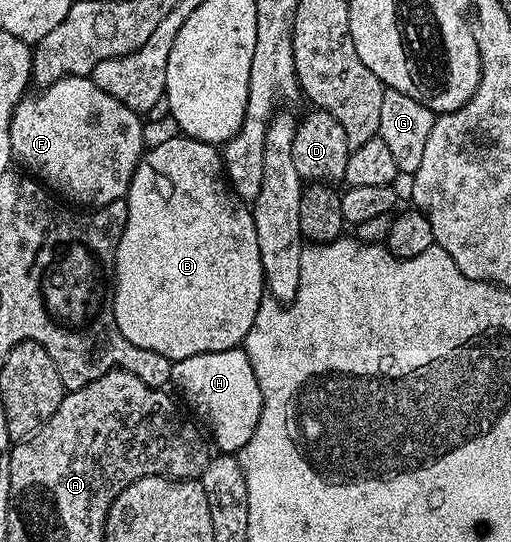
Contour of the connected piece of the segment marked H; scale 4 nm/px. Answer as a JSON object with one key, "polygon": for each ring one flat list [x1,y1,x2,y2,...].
{"polygon":[[242,348,213,351,212,353,202,353,201,355,189,355,189,359,176,361,171,367,170,384,179,388,180,394,178,393,178,396,180,398,183,396,187,400,188,406,186,405,186,408,192,414,194,414,193,412,196,413,194,416,198,418,202,428,209,434,214,448,215,445,219,448,216,450,220,454,235,455,238,454,240,449,247,448,247,443,259,422,259,416,263,413,263,396,257,383,257,375,253,375,253,367]]}

